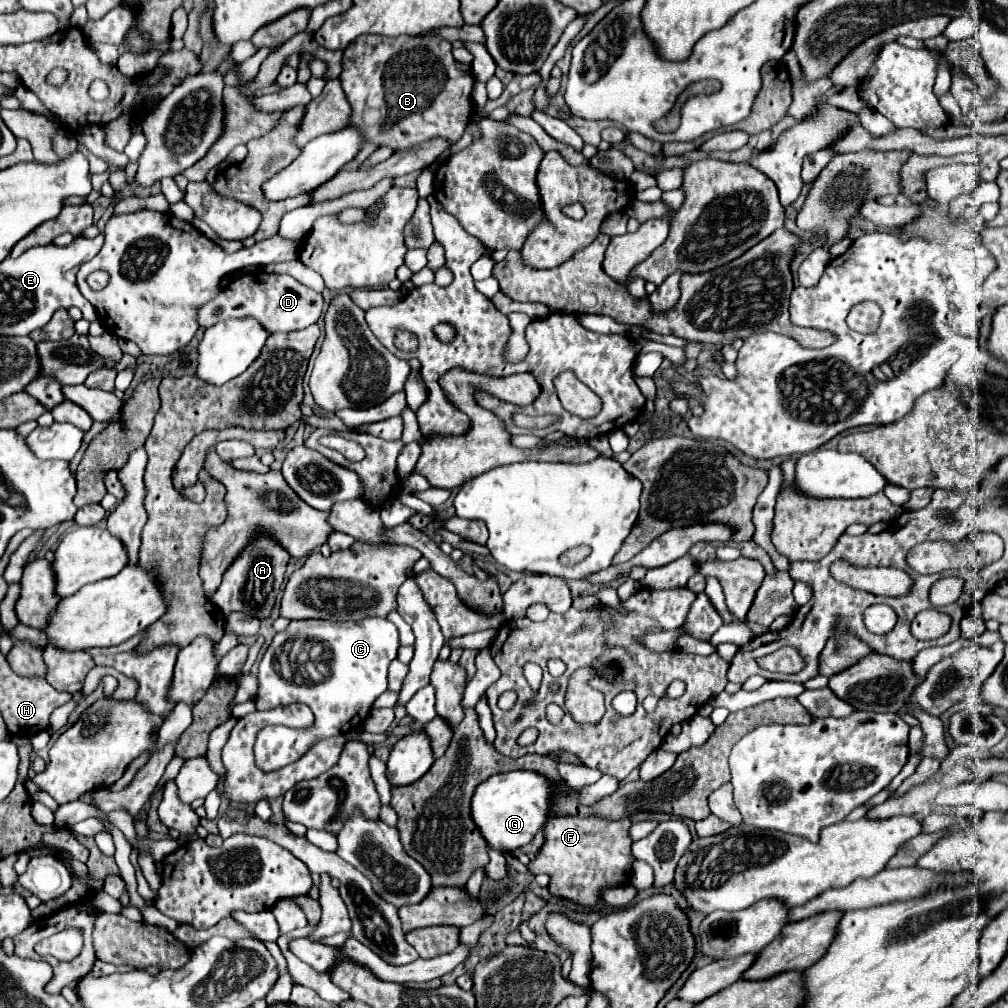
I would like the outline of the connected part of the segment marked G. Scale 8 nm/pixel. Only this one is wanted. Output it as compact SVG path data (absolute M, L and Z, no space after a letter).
M510 771L494 775L476 787L472 799L472 819L492 849L516 851L528 845L534 835L552 819L552 803L558 787L552 779L536 771Z

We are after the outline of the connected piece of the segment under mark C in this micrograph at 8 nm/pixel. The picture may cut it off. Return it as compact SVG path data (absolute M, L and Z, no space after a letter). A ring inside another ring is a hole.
M364 619L360 623L292 621L286 631L274 637L264 653L258 673L260 689L254 703L262 711L304 703L312 710L314 724L304 729L288 729L282 725L262 729L254 745L256 765L262 771L282 769L298 761L316 741L360 729L376 697L388 689L388 665L396 659L396 651L398 631L388 619ZM300 645L310 645L310 653L298 649ZM312 651L320 651L320 655L312 657ZM322 651L332 653L324 655Z

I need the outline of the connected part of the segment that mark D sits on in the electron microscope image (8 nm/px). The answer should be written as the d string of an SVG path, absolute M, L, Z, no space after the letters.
M256 271L256 273L244 273L230 279L224 291L218 293L212 301L208 301L200 309L198 321L200 321L200 327L210 327L230 317L254 317L270 333L278 333L278 331L290 333L290 331L298 331L298 329L306 329L308 325L314 325L322 315L322 307L324 307L322 295L302 285L294 277Z

